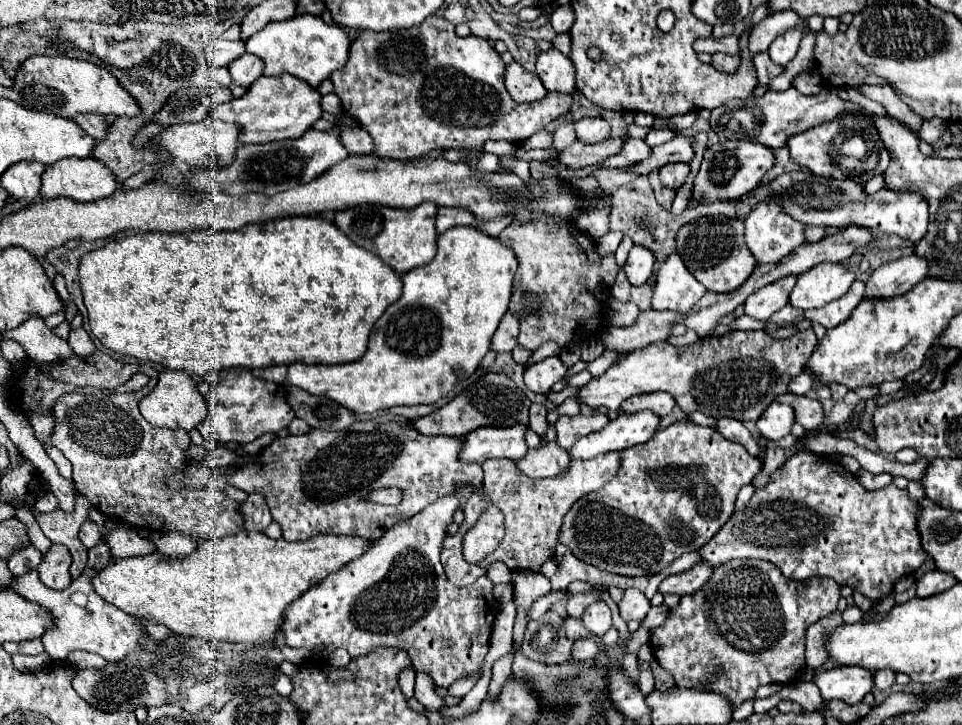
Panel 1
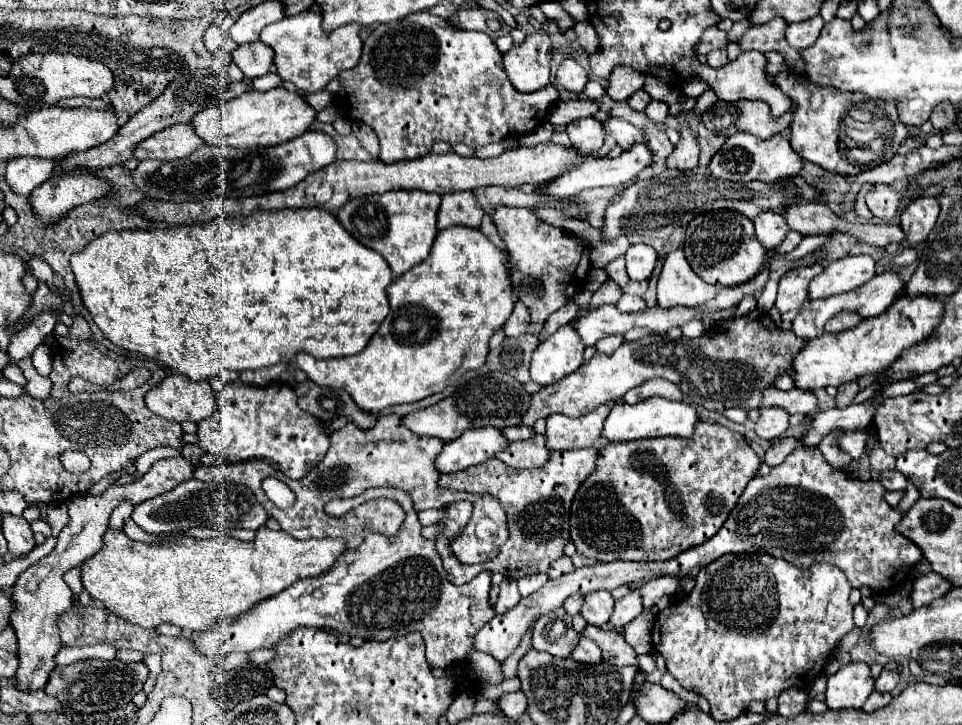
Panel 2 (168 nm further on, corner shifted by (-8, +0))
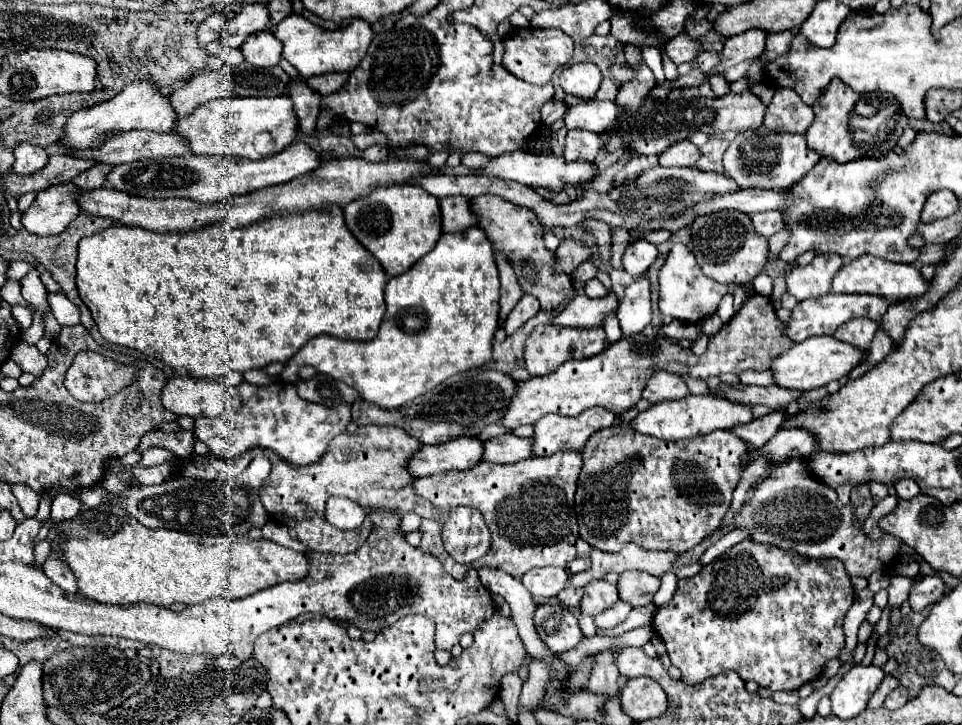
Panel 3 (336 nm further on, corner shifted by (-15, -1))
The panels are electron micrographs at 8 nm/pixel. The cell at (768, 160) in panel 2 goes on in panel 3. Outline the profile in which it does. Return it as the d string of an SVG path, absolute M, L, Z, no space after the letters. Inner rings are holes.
M766 128L740 132L724 154L724 168L740 188L762 188L762 190L786 190L804 178L810 168L820 160L820 154L806 146L802 134L770 132Z

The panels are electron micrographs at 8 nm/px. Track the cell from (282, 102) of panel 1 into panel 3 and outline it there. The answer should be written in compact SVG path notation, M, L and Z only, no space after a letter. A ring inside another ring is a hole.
M288 94L276 98L224 98L198 106L192 116L176 122L176 132L188 138L192 154L220 154L260 160L282 152L296 138L300 124Z

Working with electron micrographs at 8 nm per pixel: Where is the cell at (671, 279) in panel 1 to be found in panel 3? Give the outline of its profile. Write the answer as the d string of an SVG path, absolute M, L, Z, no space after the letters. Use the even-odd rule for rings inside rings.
M674 244L664 266L660 268L660 312L662 316L672 316L684 322L700 322L706 316L714 314L720 300L728 292L728 286L718 284L702 274L694 254L684 244Z

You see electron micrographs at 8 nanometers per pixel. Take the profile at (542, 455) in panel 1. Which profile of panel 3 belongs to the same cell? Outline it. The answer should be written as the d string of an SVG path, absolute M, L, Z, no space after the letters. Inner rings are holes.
M504 434L484 442L484 460L496 464L512 464L532 458L532 438L518 438L514 434Z

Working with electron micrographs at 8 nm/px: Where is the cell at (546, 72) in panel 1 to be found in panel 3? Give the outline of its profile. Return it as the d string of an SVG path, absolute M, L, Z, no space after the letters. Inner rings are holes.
M582 62L582 64L572 64L566 66L560 74L560 86L566 94L580 96L584 100L594 98L602 82L600 68L592 62Z

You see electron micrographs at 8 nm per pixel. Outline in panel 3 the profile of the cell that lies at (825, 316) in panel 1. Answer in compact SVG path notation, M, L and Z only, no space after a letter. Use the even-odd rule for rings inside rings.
M852 318L852 322L846 322L844 326L840 326L840 330L836 330L834 336L842 342L848 342L862 350L868 350L876 328L878 328L878 324L868 318Z

